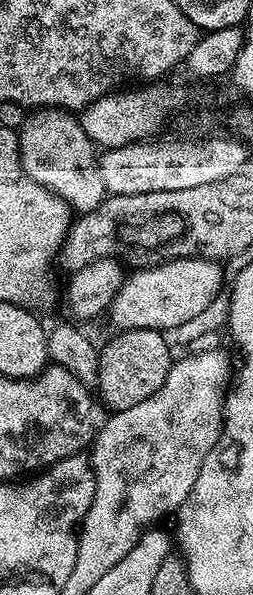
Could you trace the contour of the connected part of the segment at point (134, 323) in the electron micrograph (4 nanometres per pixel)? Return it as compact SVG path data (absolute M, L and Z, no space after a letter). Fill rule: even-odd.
M176 258L160 262L147 270L133 270L119 288L115 300L109 305L107 319L114 331L159 330L173 332L177 326L194 319L211 300L223 290L222 263L206 258Z

